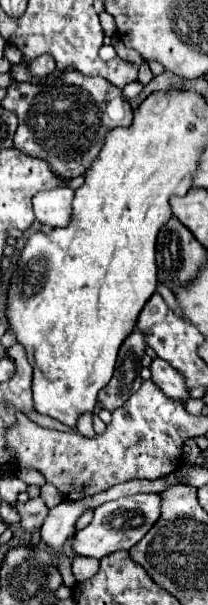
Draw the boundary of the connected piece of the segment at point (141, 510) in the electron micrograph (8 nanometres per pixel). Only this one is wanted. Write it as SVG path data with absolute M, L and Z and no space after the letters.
M158 492L122 496L122 498L116 498L112 502L98 506L94 510L92 522L86 528L76 532L74 542L72 542L74 552L80 556L92 556L92 558L100 560L102 556L108 556L116 550L130 550L158 522L160 506L162 506L162 498Z

